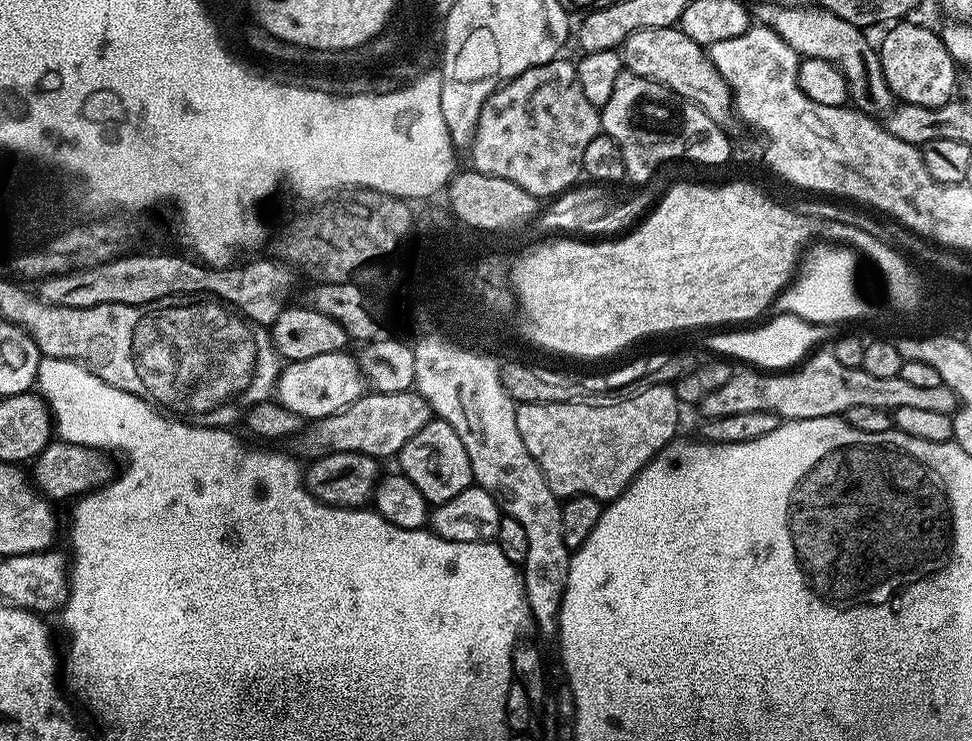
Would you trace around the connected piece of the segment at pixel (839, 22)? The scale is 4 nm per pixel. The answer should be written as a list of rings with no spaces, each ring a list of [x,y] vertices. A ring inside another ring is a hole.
[[[760,4],[754,8],[754,16],[763,27],[774,30],[774,34],[778,34],[778,38],[782,38],[782,42],[790,45],[803,59],[822,58],[822,62],[830,62],[842,70],[844,79],[848,81],[851,103],[859,111],[873,118],[883,117],[892,111],[894,97],[890,86],[886,86],[886,74],[882,74],[880,53],[877,45],[868,41],[869,33],[865,29],[819,6],[806,8],[792,4],[787,8],[784,4]]]

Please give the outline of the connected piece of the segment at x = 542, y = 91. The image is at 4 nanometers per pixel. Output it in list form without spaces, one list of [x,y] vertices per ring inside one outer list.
[[[557,58],[526,70],[508,84],[499,85],[493,91],[496,93],[481,103],[476,133],[470,145],[471,167],[475,171],[494,178],[506,178],[506,182],[522,186],[522,190],[537,198],[559,197],[573,187],[571,184],[576,179],[581,179],[586,146],[602,132],[600,112],[586,99],[586,94],[582,94],[576,64],[564,59]]]

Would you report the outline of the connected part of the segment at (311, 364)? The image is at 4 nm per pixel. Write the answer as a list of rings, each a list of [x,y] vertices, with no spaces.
[[[347,351],[335,352],[334,354],[318,354],[315,358],[294,360],[285,363],[280,369],[280,376],[276,380],[275,399],[279,405],[287,411],[298,415],[305,422],[324,420],[327,416],[333,416],[350,407],[353,402],[359,400],[366,392],[364,373],[355,355],[348,356]]]

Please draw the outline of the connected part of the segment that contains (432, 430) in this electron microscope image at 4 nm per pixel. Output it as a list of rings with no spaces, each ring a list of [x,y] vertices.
[[[431,419],[429,424],[420,430],[410,442],[406,442],[406,446],[402,446],[402,450],[398,453],[399,460],[399,471],[406,478],[410,478],[414,486],[418,486],[422,498],[426,498],[429,505],[435,506],[450,502],[458,498],[462,490],[473,487],[470,454],[466,454],[466,446],[462,446],[462,438],[458,438],[454,426],[450,426],[450,422],[445,420]]]

